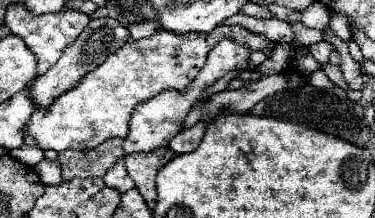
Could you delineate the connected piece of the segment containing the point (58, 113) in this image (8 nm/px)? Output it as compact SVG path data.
M217 27L213 29L213 33L183 33L183 35L175 35L175 33L167 33L167 31L157 31L155 35L151 35L149 39L139 39L139 41L129 41L123 45L123 49L119 49L117 53L109 55L105 59L105 63L101 63L97 69L89 71L73 89L61 93L61 97L57 97L57 101L53 101L53 105L49 105L49 109L35 109L31 119L27 121L25 129L23 129L23 137L33 137L39 145L39 149L47 151L47 149L55 149L55 151L65 151L65 149L75 149L75 151L89 151L93 147L97 147L99 143L111 139L111 137L125 137L129 133L129 117L133 107L139 101L151 99L157 93L161 93L163 89L179 89L183 91L199 73L199 69L205 63L207 53L225 37L231 37L243 45L249 45L253 51L267 51L267 55L271 55L273 43L265 37L265 35L257 35L251 33L243 27Z

